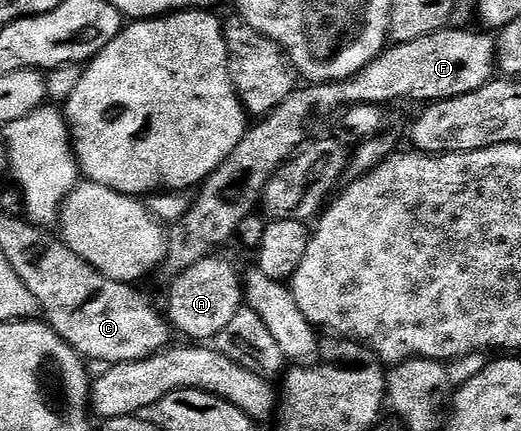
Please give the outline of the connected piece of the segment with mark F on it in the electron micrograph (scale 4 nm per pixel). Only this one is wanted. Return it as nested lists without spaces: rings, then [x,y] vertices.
[[[448,27],[437,31],[433,35],[425,35],[421,39],[413,39],[413,43],[392,44],[383,50],[373,63],[369,63],[357,75],[353,75],[344,81],[320,81],[318,83],[307,83],[297,87],[266,117],[256,120],[247,130],[247,134],[233,147],[229,159],[217,167],[207,176],[201,188],[194,194],[193,200],[187,206],[187,213],[181,215],[179,221],[170,222],[166,230],[167,254],[163,256],[161,273],[167,279],[180,277],[189,267],[201,263],[205,258],[212,256],[227,240],[238,234],[241,223],[252,216],[260,208],[263,199],[263,188],[269,183],[269,179],[280,169],[286,161],[290,161],[304,145],[308,144],[311,132],[318,127],[319,121],[326,117],[334,118],[340,111],[348,109],[351,105],[382,105],[390,106],[390,101],[423,101],[422,103],[434,103],[453,99],[461,95],[469,95],[473,91],[481,91],[490,81],[496,80],[497,62],[495,59],[496,38],[490,32],[478,31],[474,33],[471,29],[455,29]]]

